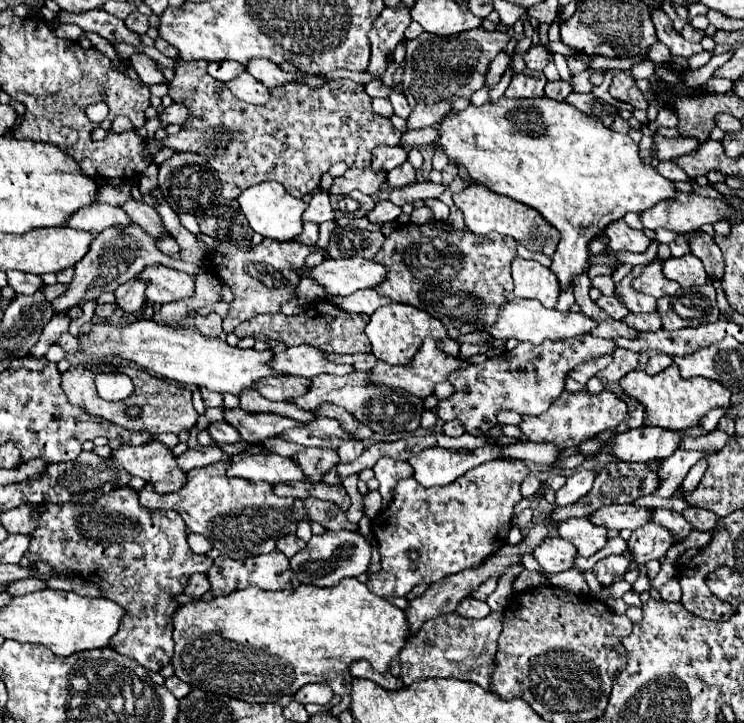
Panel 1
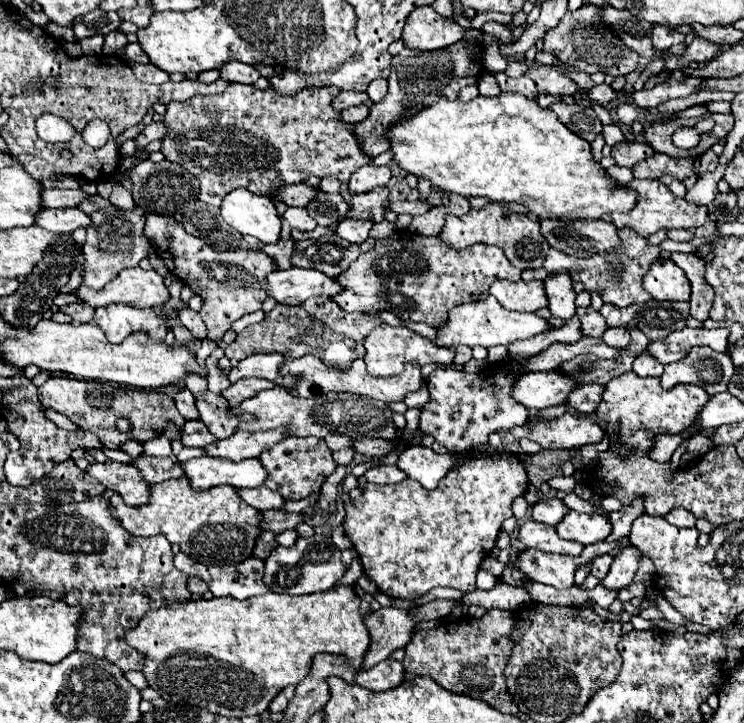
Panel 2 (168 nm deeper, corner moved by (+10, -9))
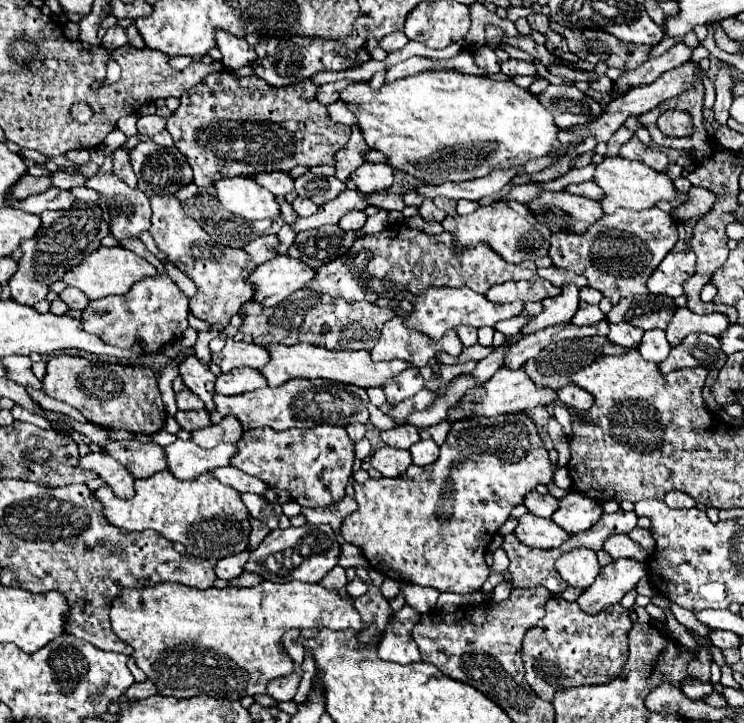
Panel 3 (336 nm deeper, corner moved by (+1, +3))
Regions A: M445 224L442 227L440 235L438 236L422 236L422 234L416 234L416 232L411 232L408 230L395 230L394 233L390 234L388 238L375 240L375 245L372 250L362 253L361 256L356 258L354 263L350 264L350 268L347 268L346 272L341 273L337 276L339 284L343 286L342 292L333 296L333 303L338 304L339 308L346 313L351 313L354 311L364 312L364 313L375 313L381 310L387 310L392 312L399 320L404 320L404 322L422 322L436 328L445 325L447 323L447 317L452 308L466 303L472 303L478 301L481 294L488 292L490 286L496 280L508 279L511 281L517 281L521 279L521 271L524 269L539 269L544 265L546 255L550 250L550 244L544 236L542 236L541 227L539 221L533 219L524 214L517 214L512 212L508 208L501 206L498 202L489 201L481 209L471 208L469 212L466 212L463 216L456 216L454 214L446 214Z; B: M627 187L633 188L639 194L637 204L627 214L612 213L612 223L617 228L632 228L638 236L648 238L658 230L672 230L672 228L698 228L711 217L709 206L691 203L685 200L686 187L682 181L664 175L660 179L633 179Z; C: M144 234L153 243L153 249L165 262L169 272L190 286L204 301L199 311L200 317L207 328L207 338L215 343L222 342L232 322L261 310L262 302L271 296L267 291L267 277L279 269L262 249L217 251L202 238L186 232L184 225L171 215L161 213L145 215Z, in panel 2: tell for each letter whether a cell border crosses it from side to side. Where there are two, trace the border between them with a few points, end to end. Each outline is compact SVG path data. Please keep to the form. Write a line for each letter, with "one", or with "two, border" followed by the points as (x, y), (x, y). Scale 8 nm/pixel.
A: two, border (440, 235), (441, 239), (457, 249), (479, 242), (497, 245), (520, 271)
B: two, border (660, 179), (675, 196), (683, 198)
C: one

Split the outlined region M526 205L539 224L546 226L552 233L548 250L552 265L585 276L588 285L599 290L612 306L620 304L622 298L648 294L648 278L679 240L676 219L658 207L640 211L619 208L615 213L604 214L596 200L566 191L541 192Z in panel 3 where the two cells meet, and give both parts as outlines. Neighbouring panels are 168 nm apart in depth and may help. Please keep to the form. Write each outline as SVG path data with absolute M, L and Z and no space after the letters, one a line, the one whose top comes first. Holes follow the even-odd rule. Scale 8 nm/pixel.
M566 191L541 192L526 205L539 224L546 226L551 233L583 233L604 216L596 200Z
M658 207L640 211L619 208L615 213L601 216L586 232L552 233L548 256L557 268L585 276L591 288L599 290L616 306L622 298L648 294L648 278L678 243L676 222Z

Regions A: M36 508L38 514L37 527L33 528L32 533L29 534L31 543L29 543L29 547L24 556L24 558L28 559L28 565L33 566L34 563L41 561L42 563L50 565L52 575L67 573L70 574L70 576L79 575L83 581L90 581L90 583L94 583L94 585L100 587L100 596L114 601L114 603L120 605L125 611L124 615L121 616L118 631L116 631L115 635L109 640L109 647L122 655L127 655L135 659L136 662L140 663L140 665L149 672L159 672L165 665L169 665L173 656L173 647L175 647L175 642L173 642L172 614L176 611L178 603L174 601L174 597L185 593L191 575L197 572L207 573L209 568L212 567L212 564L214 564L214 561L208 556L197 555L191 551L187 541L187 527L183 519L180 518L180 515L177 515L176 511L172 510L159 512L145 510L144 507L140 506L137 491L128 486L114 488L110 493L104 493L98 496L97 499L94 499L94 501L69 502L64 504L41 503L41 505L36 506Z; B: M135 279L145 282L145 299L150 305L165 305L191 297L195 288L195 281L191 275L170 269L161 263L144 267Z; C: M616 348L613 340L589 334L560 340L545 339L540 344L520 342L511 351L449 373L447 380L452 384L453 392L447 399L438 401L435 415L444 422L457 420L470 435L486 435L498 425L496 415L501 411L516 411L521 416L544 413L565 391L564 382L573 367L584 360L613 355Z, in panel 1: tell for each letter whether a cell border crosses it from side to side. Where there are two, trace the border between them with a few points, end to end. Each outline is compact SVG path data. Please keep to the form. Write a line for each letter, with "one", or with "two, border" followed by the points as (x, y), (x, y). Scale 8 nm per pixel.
A: one
B: one
C: one

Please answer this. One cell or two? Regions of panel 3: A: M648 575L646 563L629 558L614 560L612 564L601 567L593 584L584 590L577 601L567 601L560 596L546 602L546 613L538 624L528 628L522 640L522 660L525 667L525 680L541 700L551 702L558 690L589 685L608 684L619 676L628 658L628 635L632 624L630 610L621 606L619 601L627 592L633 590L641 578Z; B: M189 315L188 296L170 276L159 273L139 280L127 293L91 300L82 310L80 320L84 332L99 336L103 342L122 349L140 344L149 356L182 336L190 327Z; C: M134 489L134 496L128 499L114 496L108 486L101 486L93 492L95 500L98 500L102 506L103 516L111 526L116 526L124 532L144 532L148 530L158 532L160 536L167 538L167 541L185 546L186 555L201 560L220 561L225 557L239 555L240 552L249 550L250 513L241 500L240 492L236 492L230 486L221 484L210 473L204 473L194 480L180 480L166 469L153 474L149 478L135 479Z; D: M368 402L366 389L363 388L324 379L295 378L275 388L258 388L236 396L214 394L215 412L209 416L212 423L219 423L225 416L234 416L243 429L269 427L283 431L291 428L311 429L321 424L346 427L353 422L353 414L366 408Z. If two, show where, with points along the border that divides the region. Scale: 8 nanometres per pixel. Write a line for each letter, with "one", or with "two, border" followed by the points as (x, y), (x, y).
A: two, border (577, 601), (576, 603), (586, 613), (592, 614), (615, 602), (618, 603)
B: one
C: one
D: one

